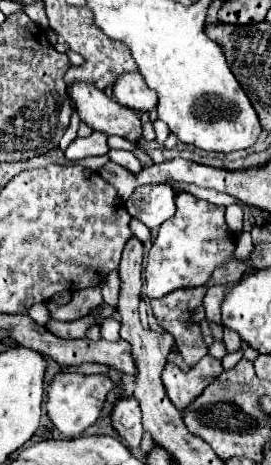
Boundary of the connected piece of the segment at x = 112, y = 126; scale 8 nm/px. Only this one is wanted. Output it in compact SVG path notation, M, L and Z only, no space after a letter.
M73 83L69 87L75 109L79 109L81 121L85 121L95 131L105 135L119 135L131 143L139 143L143 137L143 125L139 115L109 99L103 91L91 83Z

